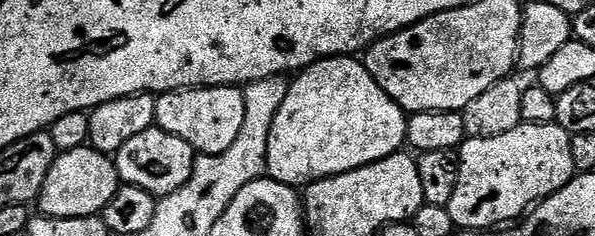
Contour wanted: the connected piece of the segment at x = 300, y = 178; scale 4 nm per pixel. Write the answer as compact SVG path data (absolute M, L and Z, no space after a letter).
M351 55L327 57L307 66L288 84L285 103L281 103L281 111L277 111L269 131L266 176L292 187L306 187L314 181L377 163L404 148L407 119L405 110L369 75L362 60Z

